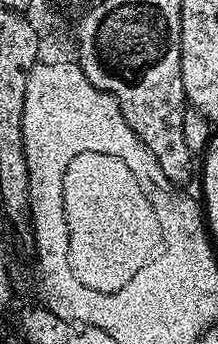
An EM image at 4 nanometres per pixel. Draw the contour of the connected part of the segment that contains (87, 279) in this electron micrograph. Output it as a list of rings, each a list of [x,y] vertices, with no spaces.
[[[101,152],[73,155],[68,165],[64,166],[64,172],[60,173],[60,193],[56,193],[56,197],[60,197],[60,215],[68,225],[74,261],[72,279],[80,287],[86,287],[90,293],[98,293],[102,297],[118,297],[140,273],[144,273],[144,269],[175,253],[175,241],[170,239],[169,232],[164,229],[160,211],[156,208],[149,189],[145,188],[136,172],[133,172],[132,166],[121,157],[103,155]]]

